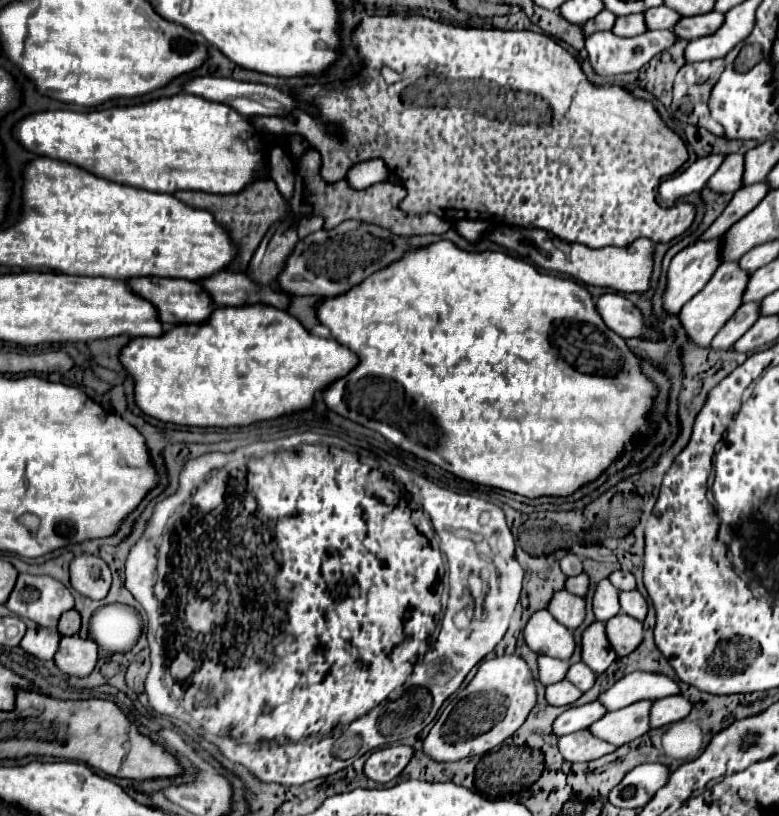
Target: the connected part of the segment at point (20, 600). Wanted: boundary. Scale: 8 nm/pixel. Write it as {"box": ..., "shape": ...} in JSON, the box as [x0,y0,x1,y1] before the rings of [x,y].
{"box":[6,573,74,629],"shape":[[[24,573],[18,575],[16,587],[6,607],[20,617],[36,621],[38,625],[56,629],[60,615],[74,607],[74,597],[68,587],[52,577]]]}

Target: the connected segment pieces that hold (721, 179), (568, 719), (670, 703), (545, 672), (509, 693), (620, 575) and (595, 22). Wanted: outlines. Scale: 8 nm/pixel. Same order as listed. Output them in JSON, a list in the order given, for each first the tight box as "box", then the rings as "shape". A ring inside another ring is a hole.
[{"box":[708,153,744,193],"shape":[[[732,153],[712,175],[708,187],[718,193],[734,193],[742,187],[742,175],[744,175],[744,155]]]},{"box":[552,701,606,737],"shape":[[[592,701],[582,707],[570,707],[554,721],[552,729],[558,737],[568,735],[572,731],[588,729],[594,721],[600,721],[600,717],[604,717],[604,713],[606,713],[606,709],[604,709],[604,705],[600,705],[600,701]]]},{"box":[650,695,692,727],"shape":[[[682,695],[658,699],[650,711],[650,727],[664,727],[668,723],[676,723],[688,717],[690,709],[692,709],[692,703]]]},{"box":[538,655,568,685],"shape":[[[540,655],[538,657],[538,669],[540,669],[540,683],[542,685],[552,685],[552,683],[558,683],[566,677],[568,673],[568,661],[560,661],[560,659],[554,659],[554,657],[546,657],[546,655]]]},{"box":[424,655,536,761],"shape":[[[504,655],[482,661],[468,687],[456,695],[458,697],[448,705],[448,713],[442,711],[424,739],[424,753],[434,761],[460,761],[484,755],[512,737],[536,705],[536,683],[522,657]]]},{"box":[608,569,636,591],"shape":[[[624,569],[614,571],[608,579],[620,591],[632,591],[632,589],[636,589],[636,579],[634,579],[634,575],[630,571],[624,571]]]},{"box":[584,11,616,35],"shape":[[[602,11],[602,13],[598,13],[594,19],[590,19],[590,21],[584,25],[584,35],[596,33],[596,31],[610,31],[612,25],[614,25],[614,21],[616,21],[616,15],[614,15],[614,13]]]}]

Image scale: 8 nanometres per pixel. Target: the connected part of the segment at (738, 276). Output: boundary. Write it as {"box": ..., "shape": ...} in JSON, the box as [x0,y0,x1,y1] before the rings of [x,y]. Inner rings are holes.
{"box":[680,261,752,347],"shape":[[[726,261],[718,267],[718,271],[712,275],[712,279],[706,283],[706,287],[700,293],[696,293],[682,307],[682,311],[680,311],[682,325],[688,333],[688,337],[694,339],[696,345],[708,347],[712,337],[724,325],[724,321],[728,321],[728,317],[732,317],[732,313],[736,313],[736,309],[742,305],[742,295],[744,295],[744,289],[748,287],[748,277],[750,275],[752,273],[744,273],[744,269],[740,269],[738,261]]]}

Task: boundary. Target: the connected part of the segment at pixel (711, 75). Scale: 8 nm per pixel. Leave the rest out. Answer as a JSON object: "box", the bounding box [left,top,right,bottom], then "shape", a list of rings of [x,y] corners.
{"box":[670,59,724,135],"shape":[[[712,59],[712,61],[702,61],[702,63],[686,63],[678,71],[676,81],[674,81],[674,101],[672,101],[672,107],[670,107],[670,113],[678,123],[692,123],[692,125],[708,129],[714,135],[724,135],[722,125],[716,123],[710,117],[710,109],[708,109],[708,97],[710,97],[712,85],[716,85],[722,71],[724,71],[724,59]]]}

